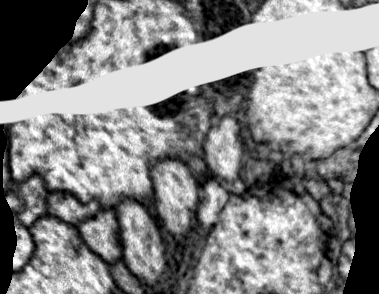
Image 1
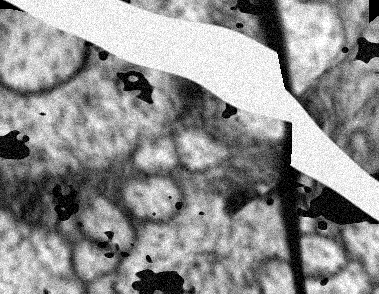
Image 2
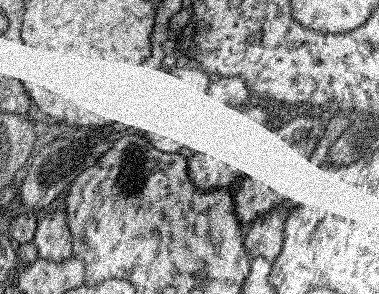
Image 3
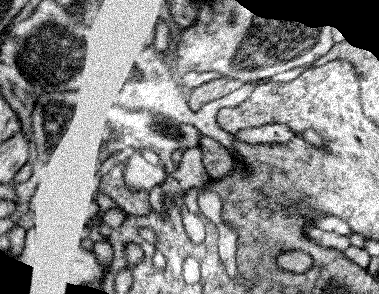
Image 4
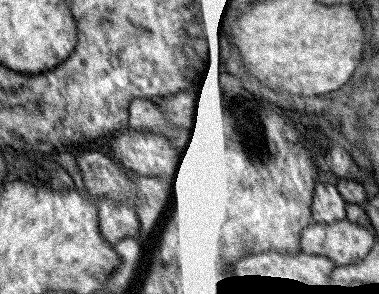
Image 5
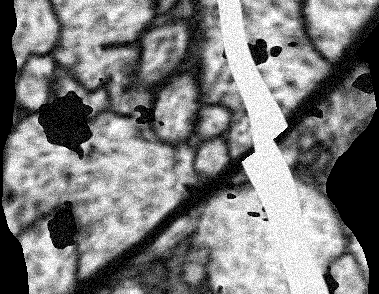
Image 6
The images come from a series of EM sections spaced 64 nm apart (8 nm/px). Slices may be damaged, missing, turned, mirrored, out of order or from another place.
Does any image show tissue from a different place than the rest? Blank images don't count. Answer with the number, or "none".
4

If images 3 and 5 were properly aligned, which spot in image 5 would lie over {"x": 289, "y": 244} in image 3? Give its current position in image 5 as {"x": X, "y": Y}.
{"x": 90, "y": 236}

